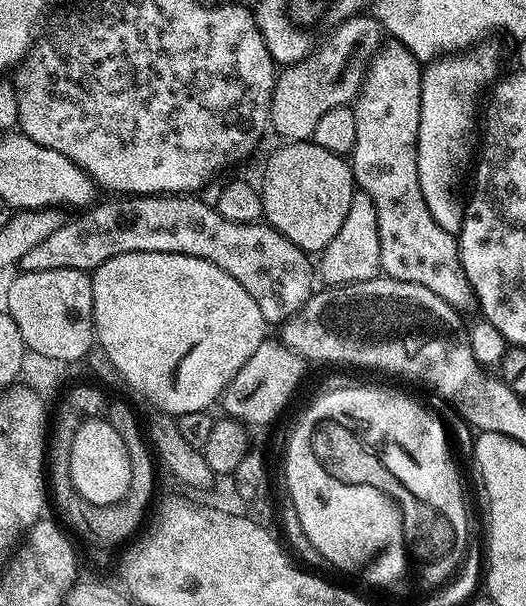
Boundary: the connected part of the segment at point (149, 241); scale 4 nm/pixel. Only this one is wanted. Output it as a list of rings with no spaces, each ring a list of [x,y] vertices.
[[[117,196],[112,200],[114,202],[101,202],[90,205],[88,209],[78,218],[70,217],[66,220],[56,232],[51,232],[51,236],[47,236],[47,240],[43,240],[36,246],[27,251],[27,256],[23,256],[20,262],[20,269],[24,272],[47,272],[55,268],[75,268],[92,272],[97,270],[104,262],[111,260],[115,256],[123,256],[127,252],[171,252],[172,254],[186,254],[187,256],[195,256],[207,260],[211,264],[215,264],[219,268],[223,268],[223,272],[227,272],[227,276],[235,276],[235,280],[239,280],[239,284],[243,284],[243,288],[247,288],[247,292],[251,295],[251,300],[255,300],[255,304],[259,304],[259,312],[263,312],[263,320],[266,324],[284,324],[288,318],[295,316],[295,312],[299,312],[299,308],[303,308],[303,304],[307,304],[307,300],[315,293],[315,285],[313,286],[313,278],[315,282],[315,266],[309,263],[310,255],[306,251],[301,250],[295,244],[291,244],[291,240],[287,240],[287,236],[283,236],[274,228],[266,224],[264,221],[248,222],[247,224],[239,224],[235,220],[227,220],[220,212],[216,205],[200,202],[197,196]]]

